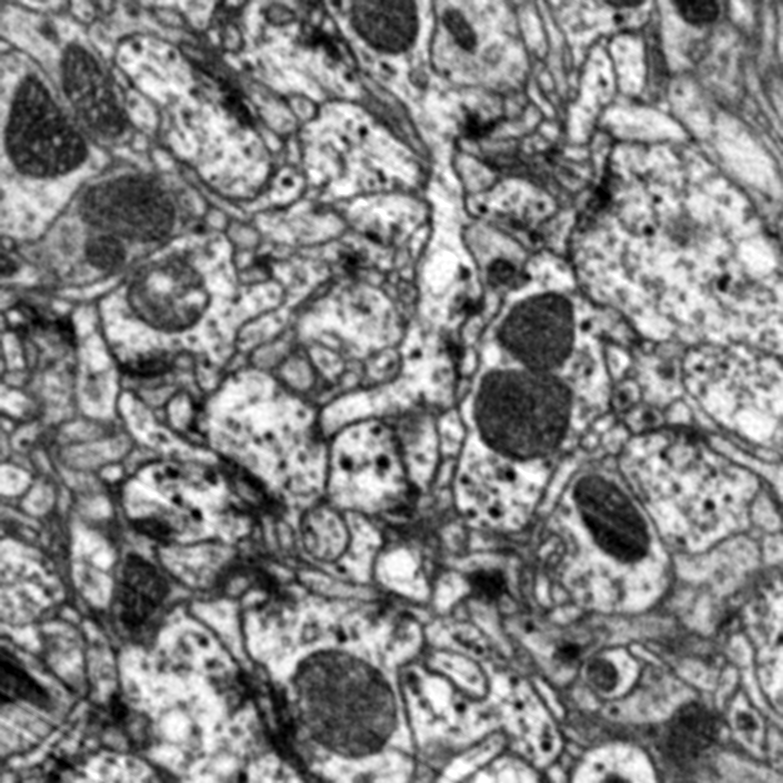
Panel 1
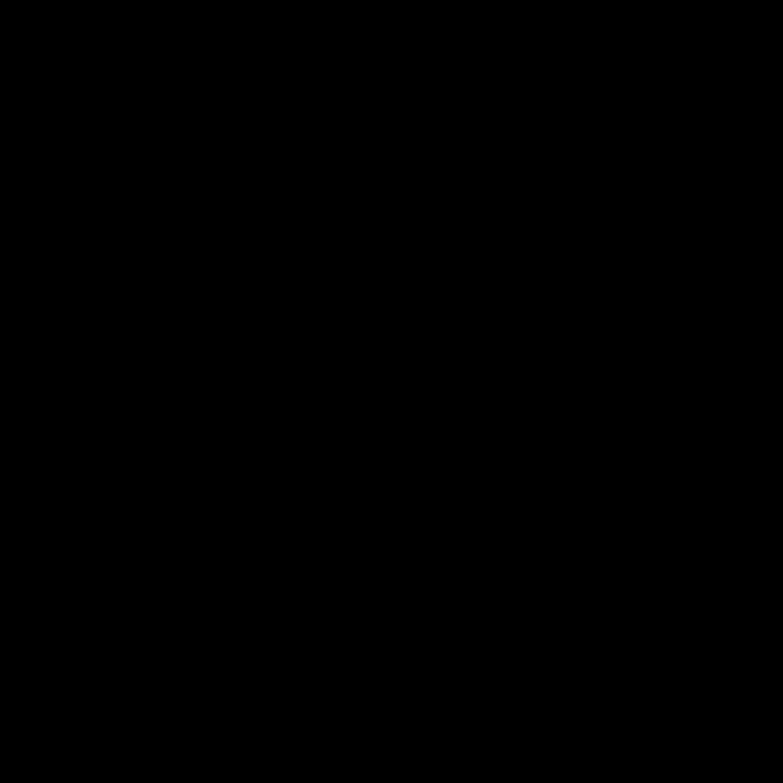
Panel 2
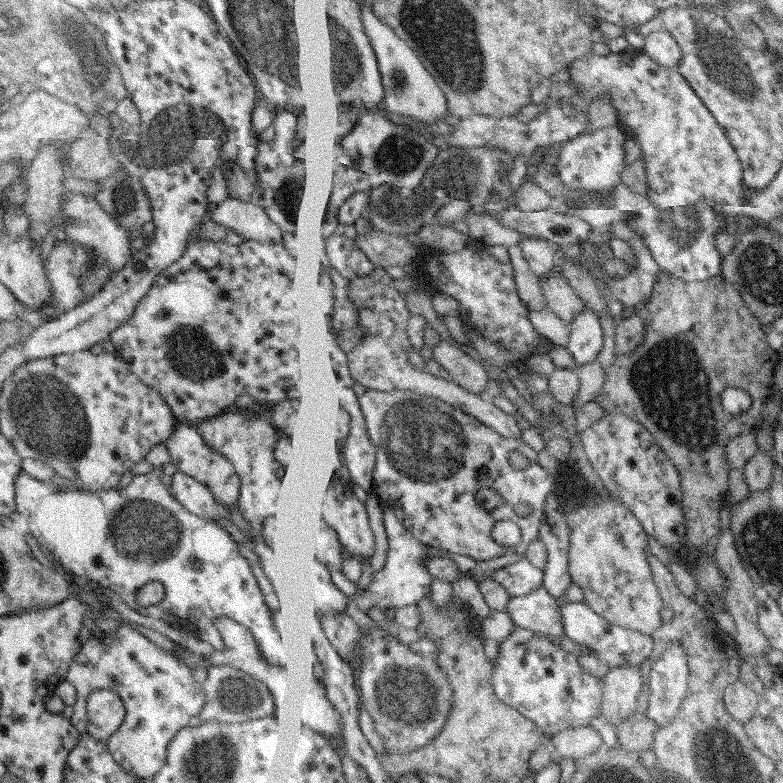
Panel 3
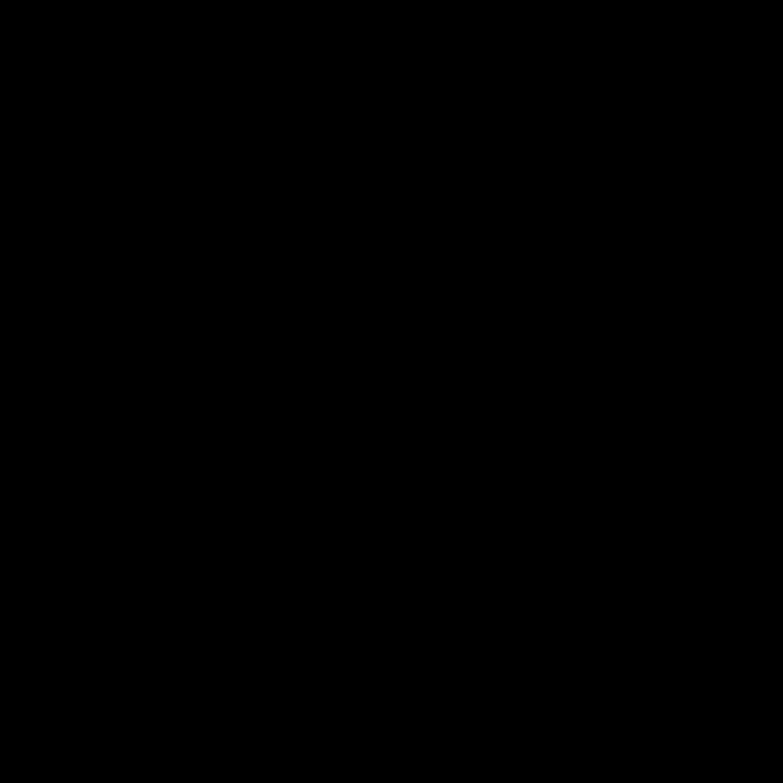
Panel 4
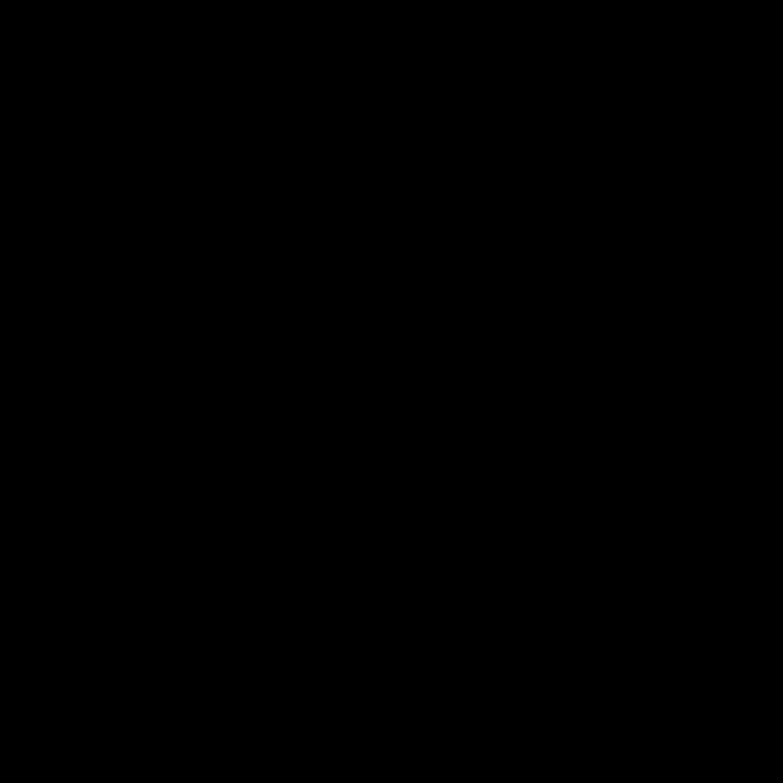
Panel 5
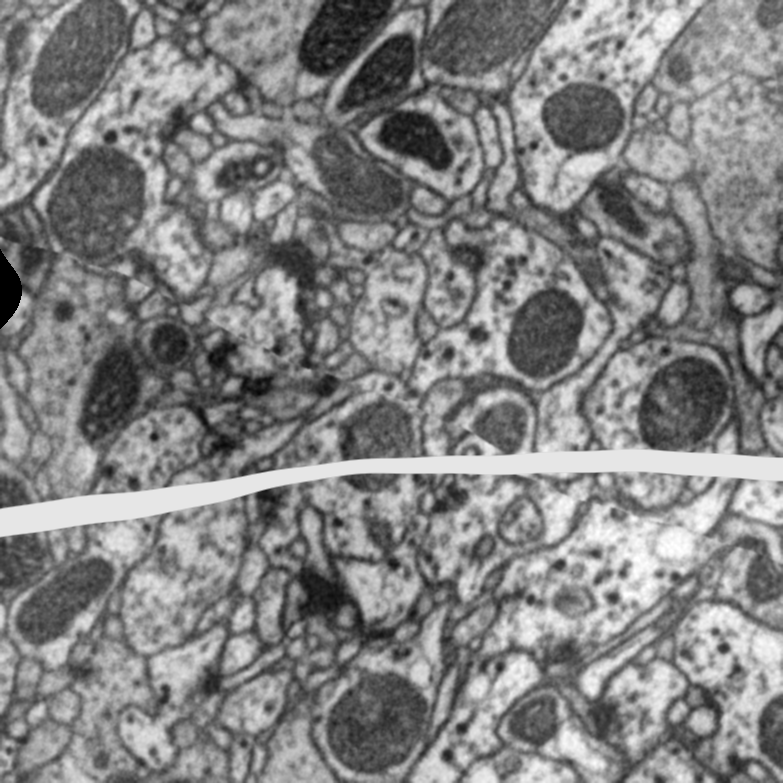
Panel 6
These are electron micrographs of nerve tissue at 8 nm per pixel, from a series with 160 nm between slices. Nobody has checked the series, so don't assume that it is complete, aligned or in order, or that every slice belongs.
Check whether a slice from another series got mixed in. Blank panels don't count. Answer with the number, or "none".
none

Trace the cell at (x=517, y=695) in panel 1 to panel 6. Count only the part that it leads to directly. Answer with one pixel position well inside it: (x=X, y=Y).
(x=372, y=726)

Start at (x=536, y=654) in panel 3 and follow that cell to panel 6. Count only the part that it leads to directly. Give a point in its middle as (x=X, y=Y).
(x=255, y=707)

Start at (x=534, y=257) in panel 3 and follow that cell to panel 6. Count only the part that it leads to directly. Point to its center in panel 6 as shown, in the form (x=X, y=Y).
(x=237, y=211)

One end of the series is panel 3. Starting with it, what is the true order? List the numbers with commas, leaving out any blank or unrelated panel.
3, 6, 1

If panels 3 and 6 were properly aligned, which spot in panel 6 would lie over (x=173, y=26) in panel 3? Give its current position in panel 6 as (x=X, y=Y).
(x=600, y=9)

